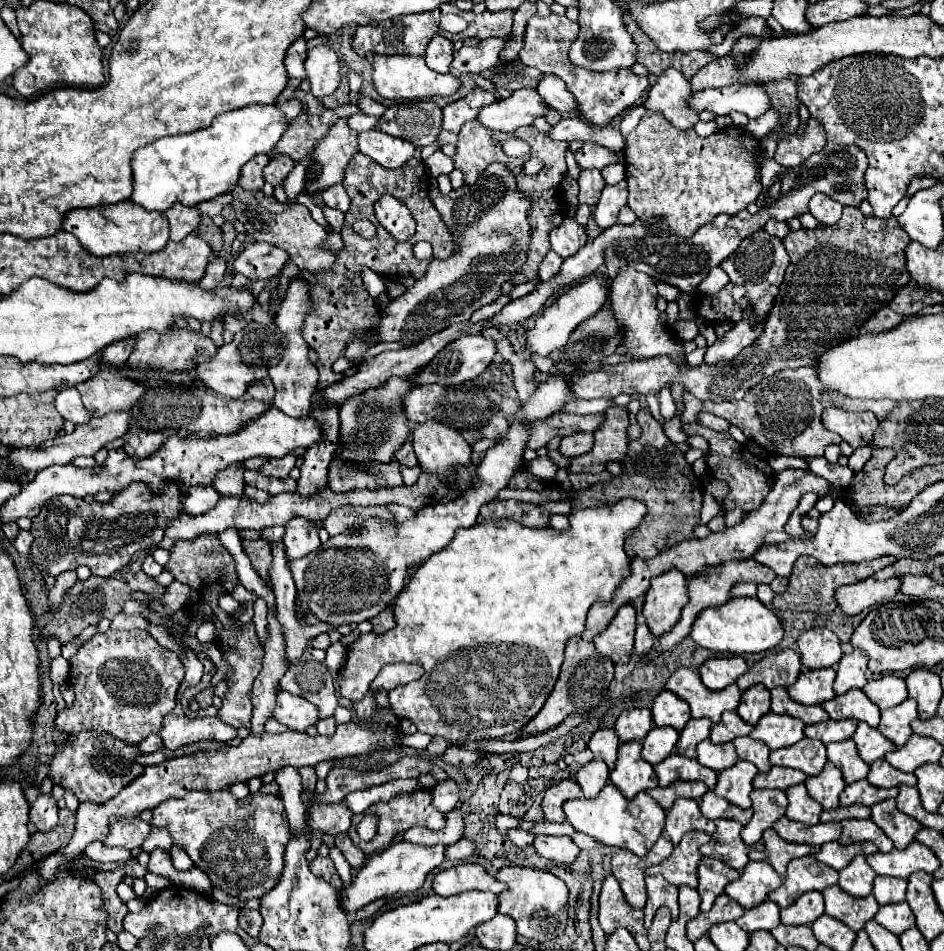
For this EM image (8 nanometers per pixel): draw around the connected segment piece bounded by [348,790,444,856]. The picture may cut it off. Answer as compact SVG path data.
M418 790L418 792L414 792L414 794L402 794L402 796L394 796L390 802L378 802L378 804L372 804L366 812L374 812L374 814L378 814L380 816L380 822L378 822L378 832L376 832L376 836L370 840L370 842L364 842L360 836L358 836L358 832L356 832L356 826L358 826L358 822L360 822L360 814L356 814L354 818L352 818L352 826L350 826L350 830L348 830L348 834L350 834L350 838L354 840L354 844L366 854L366 856L372 856L372 854L376 854L376 852L382 852L382 850L386 850L402 832L406 832L408 828L412 828L412 826L426 826L426 828L434 828L434 830L438 830L438 828L442 828L442 824L444 824L444 814L442 812L438 812L432 804L430 804L430 794L426 792L426 790Z

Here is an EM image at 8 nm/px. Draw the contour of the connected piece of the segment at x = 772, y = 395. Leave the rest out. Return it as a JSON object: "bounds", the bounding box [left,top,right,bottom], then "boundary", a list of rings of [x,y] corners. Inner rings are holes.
{"bounds":[702,368,894,456],"boundary":[[[798,368],[798,370],[780,370],[774,376],[756,384],[740,402],[704,402],[702,410],[712,412],[720,418],[726,418],[730,424],[738,426],[748,440],[762,446],[768,454],[782,456],[824,456],[824,448],[828,444],[839,445],[841,437],[827,430],[820,422],[820,416],[826,408],[842,408],[848,412],[870,410],[880,420],[884,420],[894,406],[892,400],[846,400],[844,396],[824,396],[822,384],[818,384],[818,376],[814,368]],[[826,436],[826,442],[822,442]]]}

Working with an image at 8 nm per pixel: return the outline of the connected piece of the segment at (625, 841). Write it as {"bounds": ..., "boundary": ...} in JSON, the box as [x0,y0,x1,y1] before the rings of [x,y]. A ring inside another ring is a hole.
{"bounds":[564,784,666,856],"boundary":[[[608,784],[598,798],[588,800],[588,798],[578,798],[578,800],[570,800],[564,804],[564,812],[568,822],[578,830],[584,832],[592,838],[596,838],[598,842],[606,844],[606,846],[614,846],[614,848],[624,848],[634,852],[636,856],[646,856],[646,852],[650,850],[650,846],[654,846],[654,842],[658,840],[662,828],[664,828],[664,820],[666,820],[666,812],[660,808],[658,802],[654,802],[648,792],[640,792],[634,800],[632,800],[638,808],[640,814],[638,818],[634,818],[628,812],[628,800],[624,798],[624,794],[614,786]]]}

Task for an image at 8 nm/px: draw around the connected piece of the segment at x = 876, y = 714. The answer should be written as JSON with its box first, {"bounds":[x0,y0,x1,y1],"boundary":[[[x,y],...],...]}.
{"bounds":[822,690,880,728],"boundary":[[[850,690],[842,696],[836,696],[822,704],[822,708],[828,712],[830,720],[854,718],[870,724],[872,728],[876,728],[880,722],[880,708],[874,702],[870,702],[862,690]]]}

